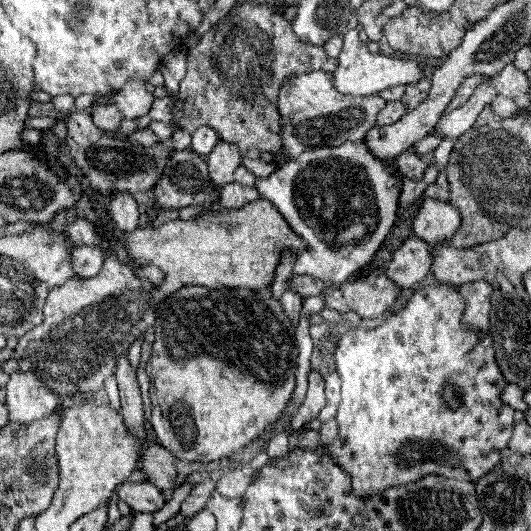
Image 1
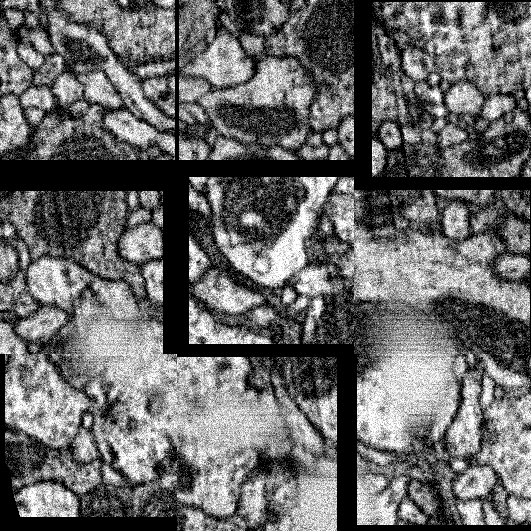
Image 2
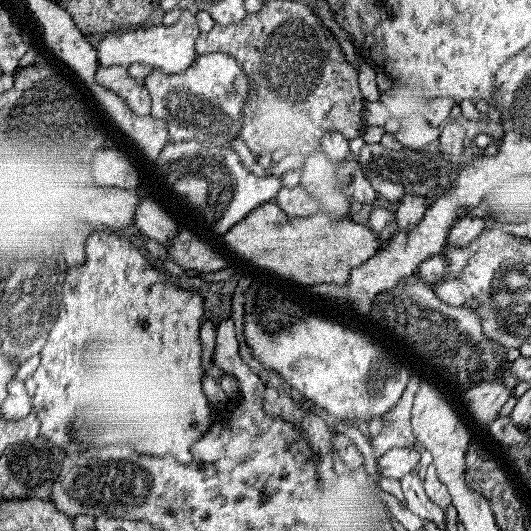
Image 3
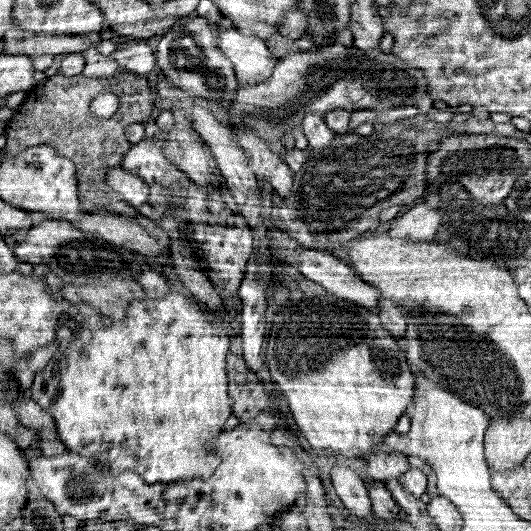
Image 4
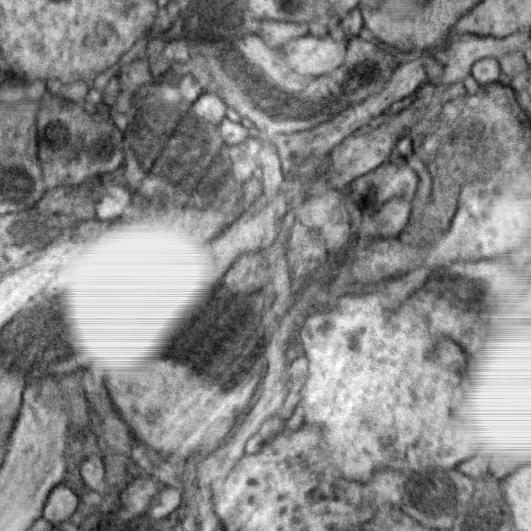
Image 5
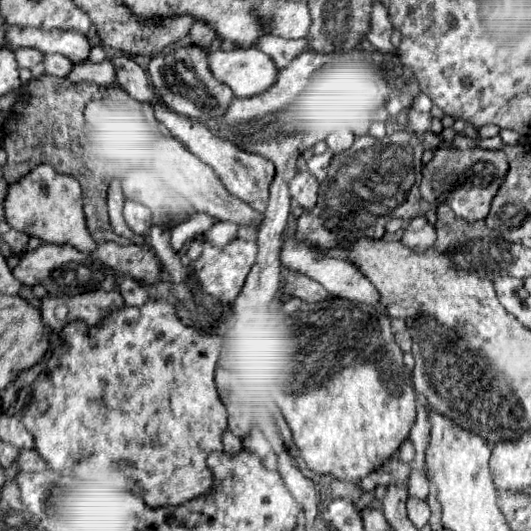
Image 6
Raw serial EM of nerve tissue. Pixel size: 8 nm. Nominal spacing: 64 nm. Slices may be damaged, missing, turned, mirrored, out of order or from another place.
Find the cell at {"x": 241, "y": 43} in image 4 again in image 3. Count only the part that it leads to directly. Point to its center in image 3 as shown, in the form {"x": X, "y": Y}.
{"x": 174, "y": 47}

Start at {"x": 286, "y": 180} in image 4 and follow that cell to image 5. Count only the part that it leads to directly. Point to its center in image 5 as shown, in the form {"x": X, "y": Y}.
{"x": 241, "y": 166}

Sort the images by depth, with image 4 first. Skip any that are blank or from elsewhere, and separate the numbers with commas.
4, 6, 5, 2, 1, 3

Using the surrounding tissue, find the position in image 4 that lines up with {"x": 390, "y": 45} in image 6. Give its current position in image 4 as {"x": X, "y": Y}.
{"x": 380, "y": 49}

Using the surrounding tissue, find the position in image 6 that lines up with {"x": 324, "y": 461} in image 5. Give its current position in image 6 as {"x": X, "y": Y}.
{"x": 197, "y": 487}

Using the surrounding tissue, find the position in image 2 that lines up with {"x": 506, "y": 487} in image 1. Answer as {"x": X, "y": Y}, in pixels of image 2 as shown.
{"x": 105, "y": 492}

